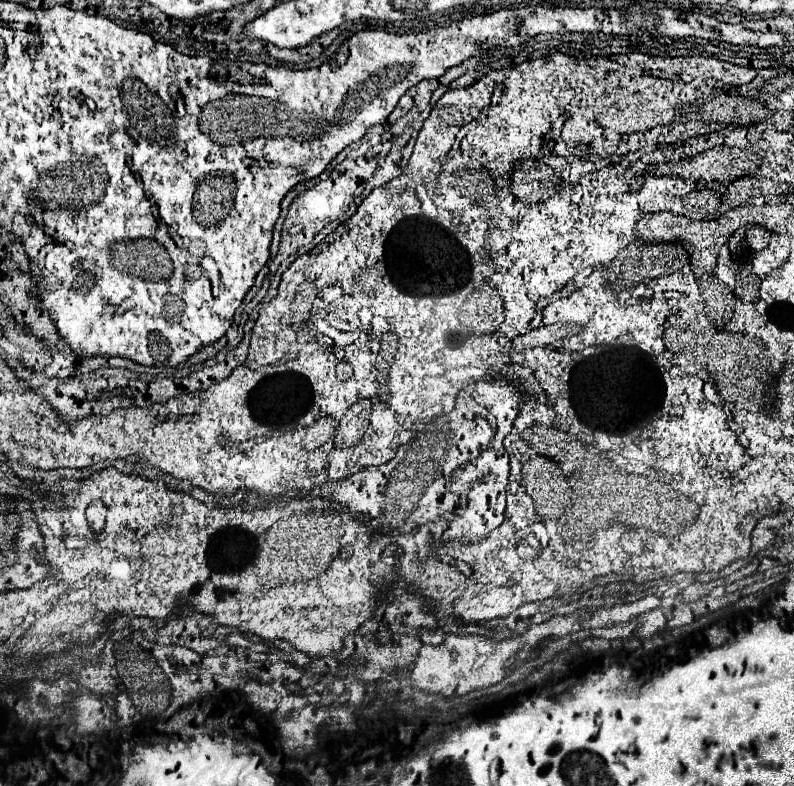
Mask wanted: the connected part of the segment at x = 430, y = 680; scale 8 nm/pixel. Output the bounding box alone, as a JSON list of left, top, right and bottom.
[411,634,485,696]

